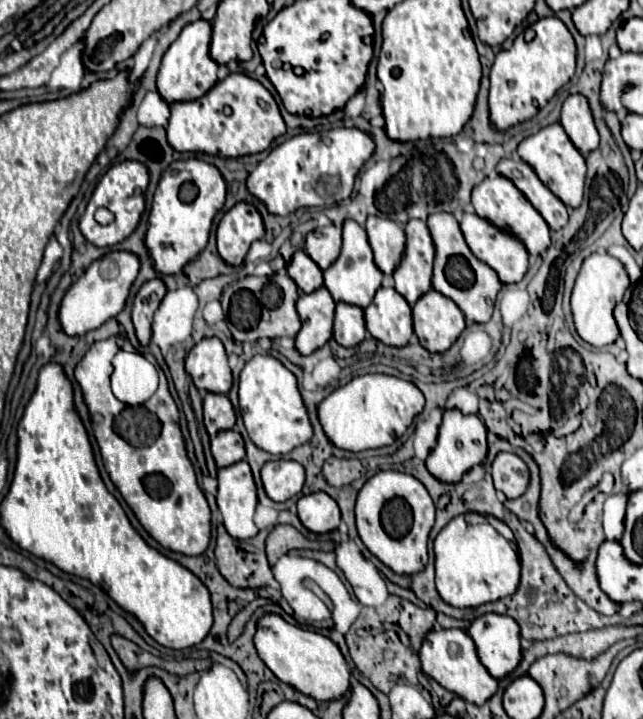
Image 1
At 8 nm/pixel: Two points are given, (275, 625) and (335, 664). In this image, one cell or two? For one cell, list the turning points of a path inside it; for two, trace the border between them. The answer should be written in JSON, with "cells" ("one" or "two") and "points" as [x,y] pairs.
{"cells":"one","points":[[306,647]]}

